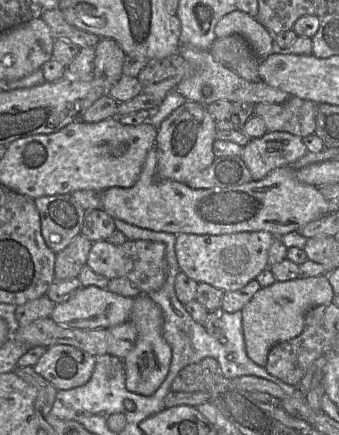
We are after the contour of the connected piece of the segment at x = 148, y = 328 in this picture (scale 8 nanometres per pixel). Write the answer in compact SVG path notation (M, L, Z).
M141 293L134 297L129 320L137 330L137 339L134 348L124 359L125 386L130 392L150 396L166 379L172 359L171 347L162 335L163 312L160 306L147 294Z

